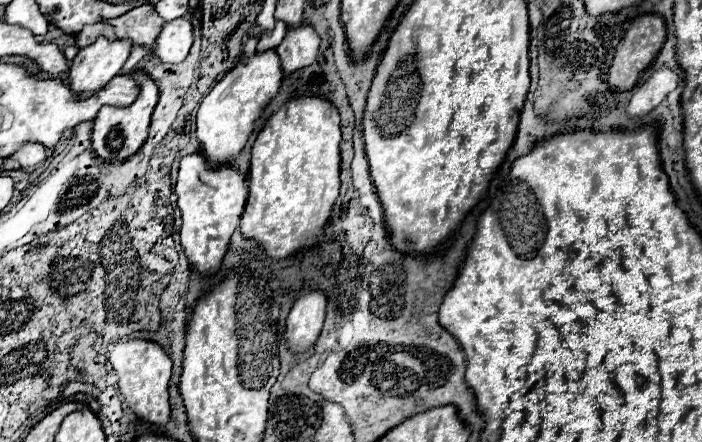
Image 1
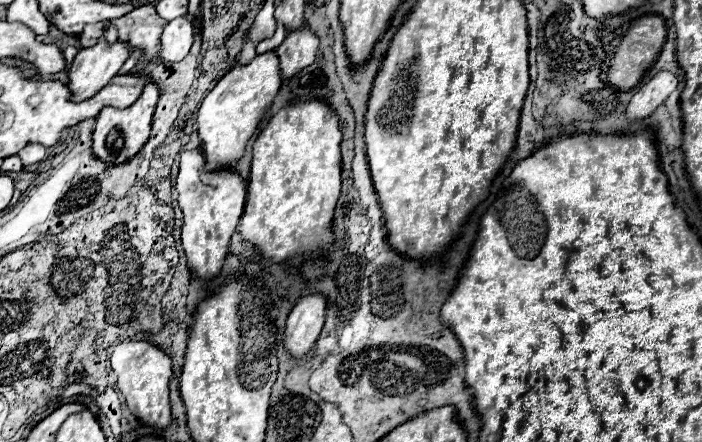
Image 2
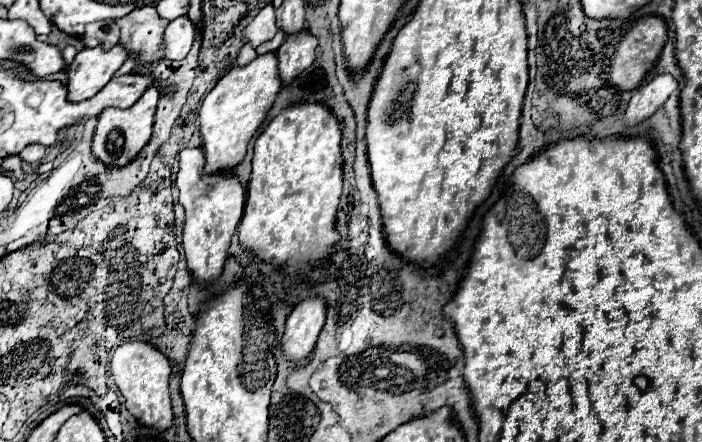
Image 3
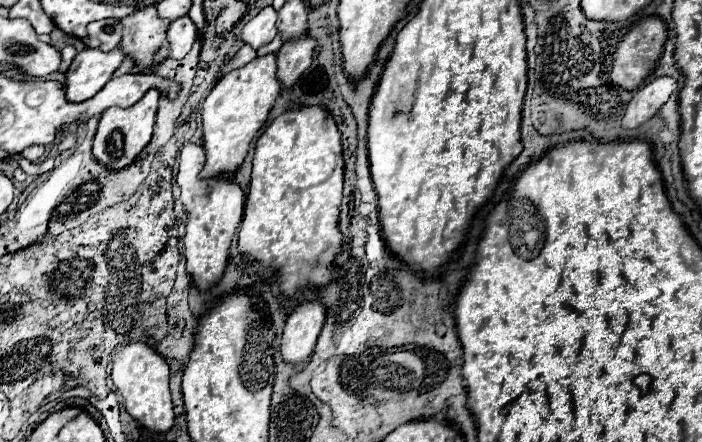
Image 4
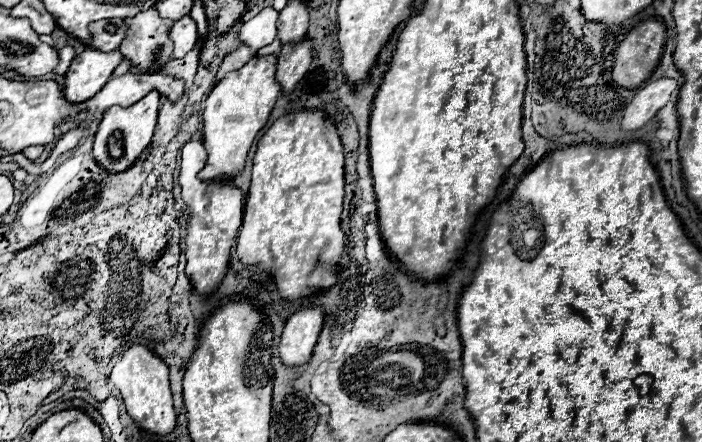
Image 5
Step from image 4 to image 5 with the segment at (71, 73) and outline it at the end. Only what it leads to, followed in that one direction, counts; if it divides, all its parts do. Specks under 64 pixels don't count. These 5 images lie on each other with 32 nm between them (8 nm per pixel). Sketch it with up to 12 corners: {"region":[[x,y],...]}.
{"region":[[84,50],[66,72],[68,102],[86,102],[124,56]]}

